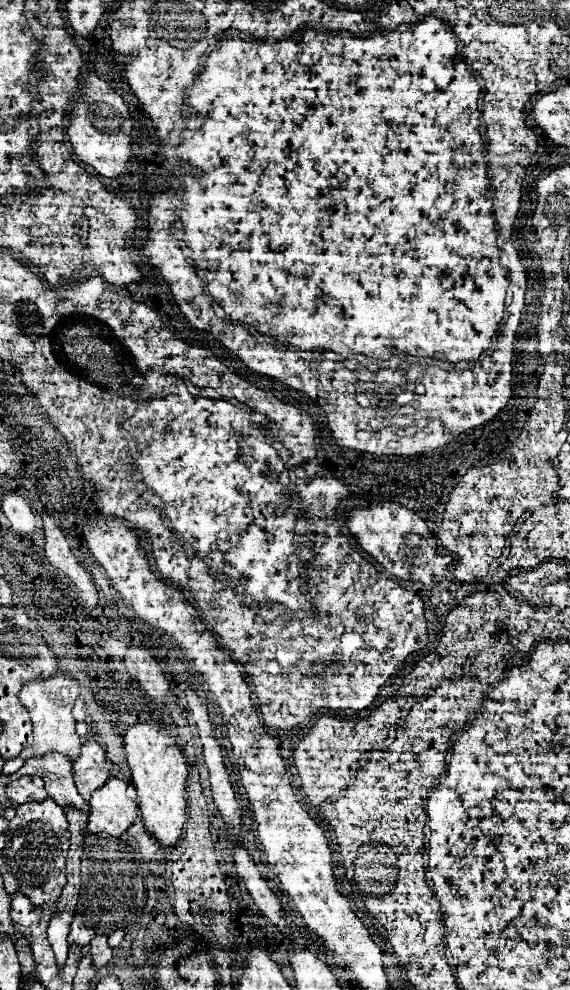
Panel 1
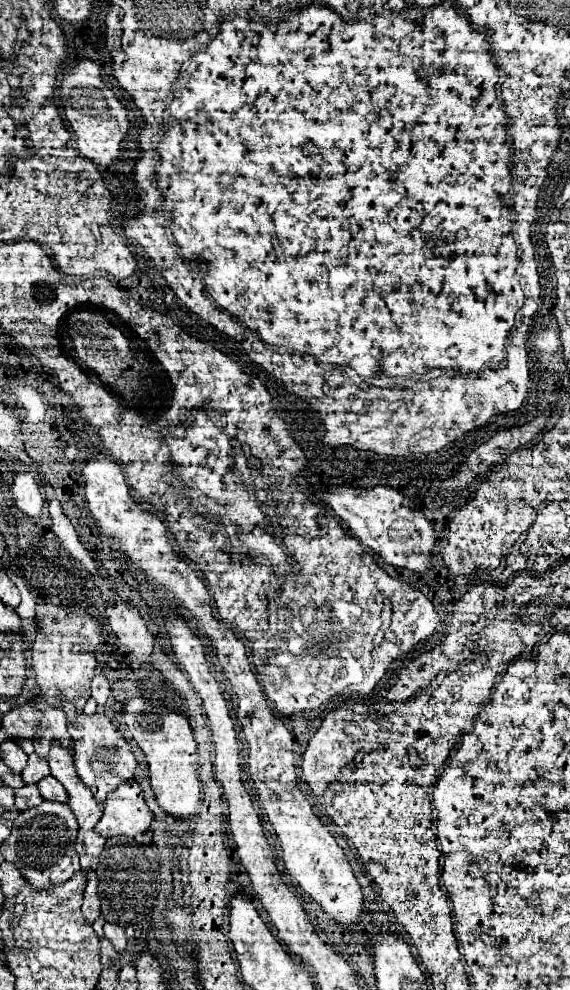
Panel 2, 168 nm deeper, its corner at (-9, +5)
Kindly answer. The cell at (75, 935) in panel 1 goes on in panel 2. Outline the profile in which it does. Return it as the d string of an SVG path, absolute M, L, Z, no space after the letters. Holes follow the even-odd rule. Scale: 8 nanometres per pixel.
M88 873L88 885L84 889L84 903L82 903L82 915L88 923L94 923L100 917L100 899L98 899L98 879L96 873Z

